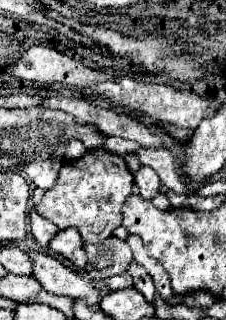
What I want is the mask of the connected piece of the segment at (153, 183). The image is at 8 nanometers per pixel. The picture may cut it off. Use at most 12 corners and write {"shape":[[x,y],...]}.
{"shape":[[153,169],[137,171],[141,197],[153,199],[161,191],[161,181]]}

